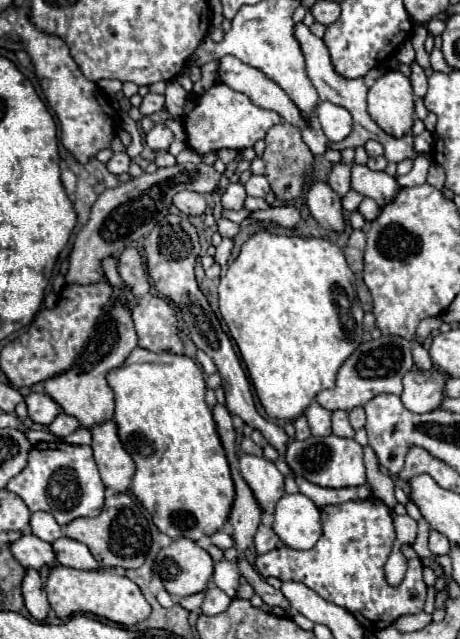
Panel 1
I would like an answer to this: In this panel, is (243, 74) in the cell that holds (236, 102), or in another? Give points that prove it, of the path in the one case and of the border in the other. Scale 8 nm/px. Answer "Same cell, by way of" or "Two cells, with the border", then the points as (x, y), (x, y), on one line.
Two cells, with the border (219, 82), (225, 83), (234, 91), (247, 95), (254, 105), (262, 107), (262, 109), (275, 111), (280, 115), (282, 121)

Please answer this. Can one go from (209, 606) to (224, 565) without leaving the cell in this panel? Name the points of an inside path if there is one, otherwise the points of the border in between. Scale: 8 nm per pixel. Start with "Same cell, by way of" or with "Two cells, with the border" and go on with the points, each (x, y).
Two cells, with the border (212, 581), (213, 584), (216, 584), (217, 588), (222, 589), (232, 599)

